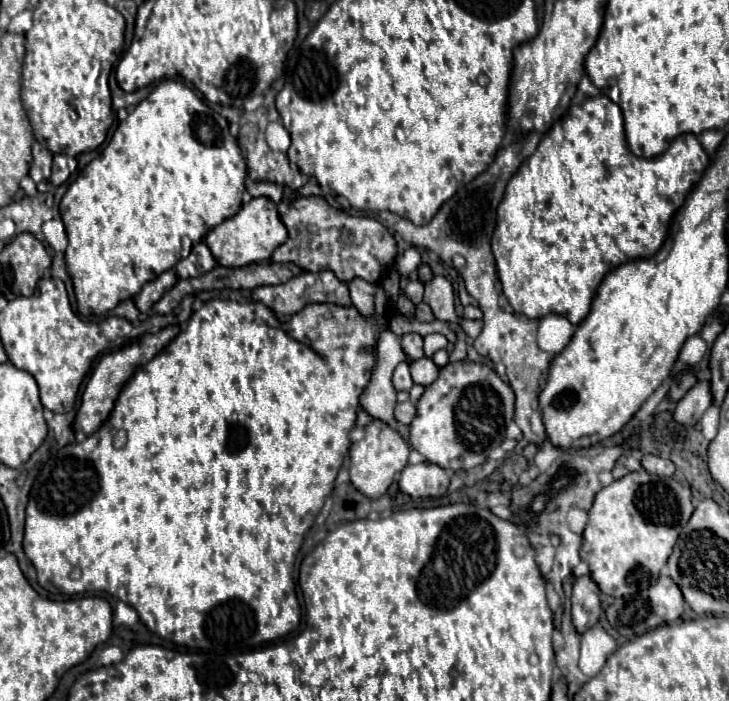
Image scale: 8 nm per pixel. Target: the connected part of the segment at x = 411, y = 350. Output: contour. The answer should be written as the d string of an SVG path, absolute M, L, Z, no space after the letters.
M407 333L407 335L403 335L401 347L403 347L405 357L407 357L409 361L417 361L417 359L425 357L425 353L423 353L423 337L417 335L417 333Z

